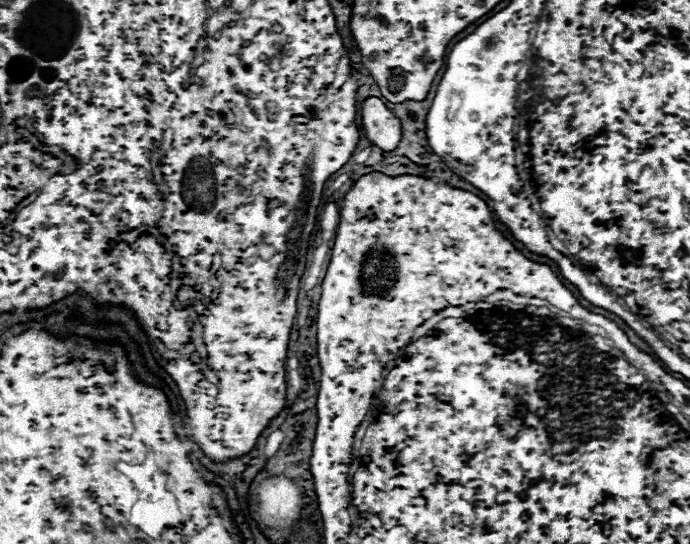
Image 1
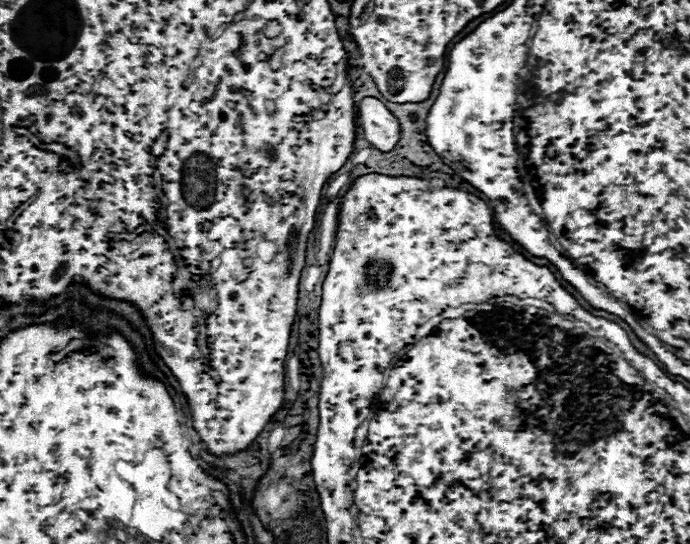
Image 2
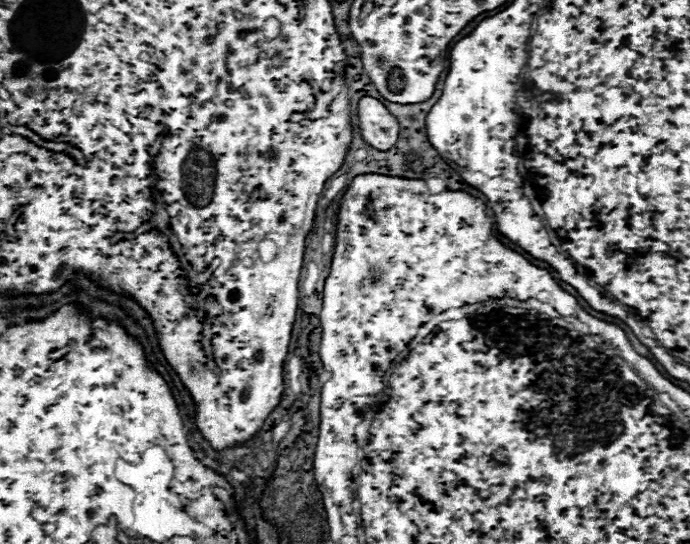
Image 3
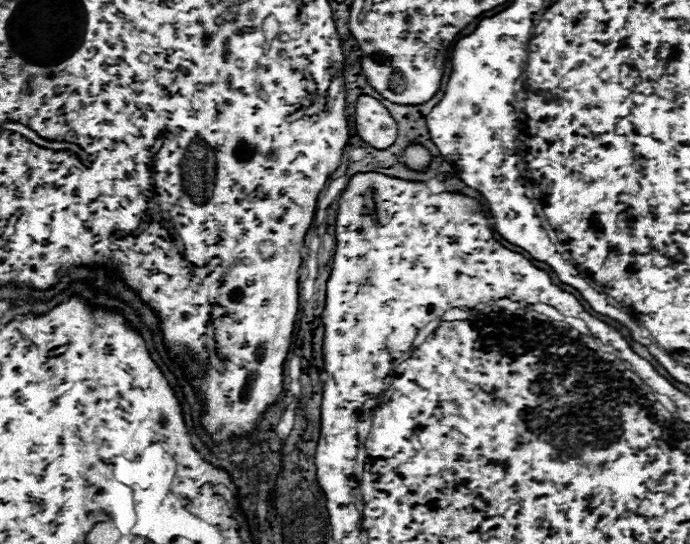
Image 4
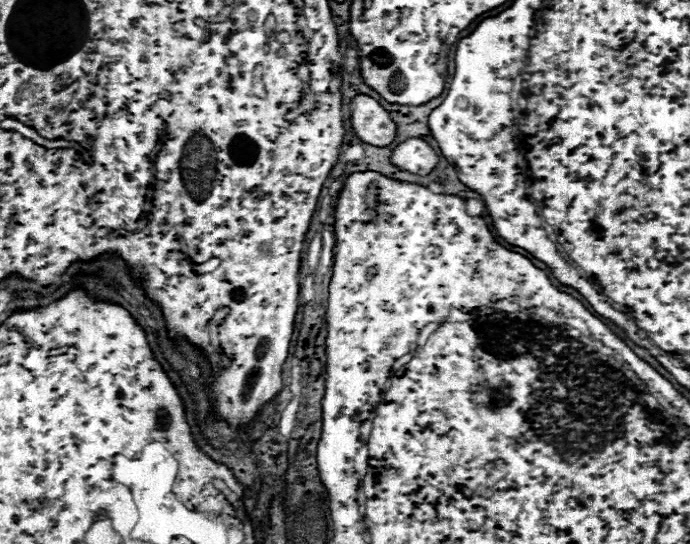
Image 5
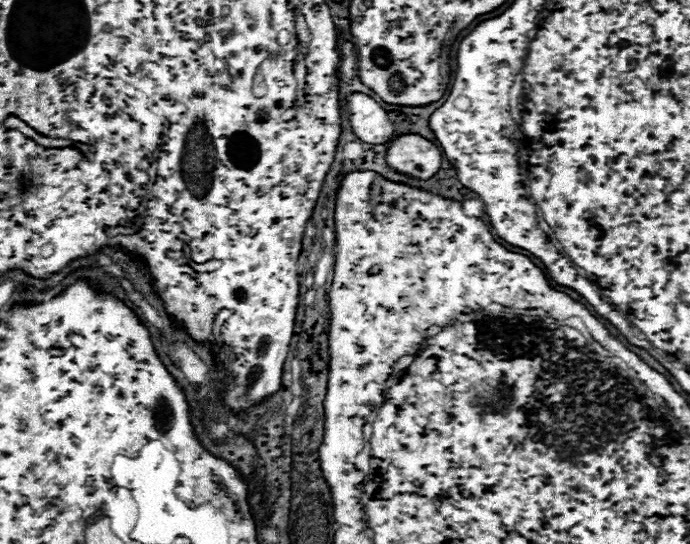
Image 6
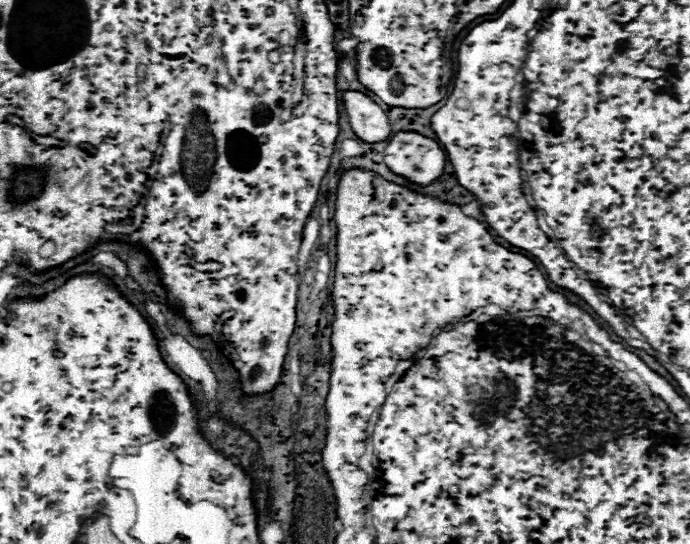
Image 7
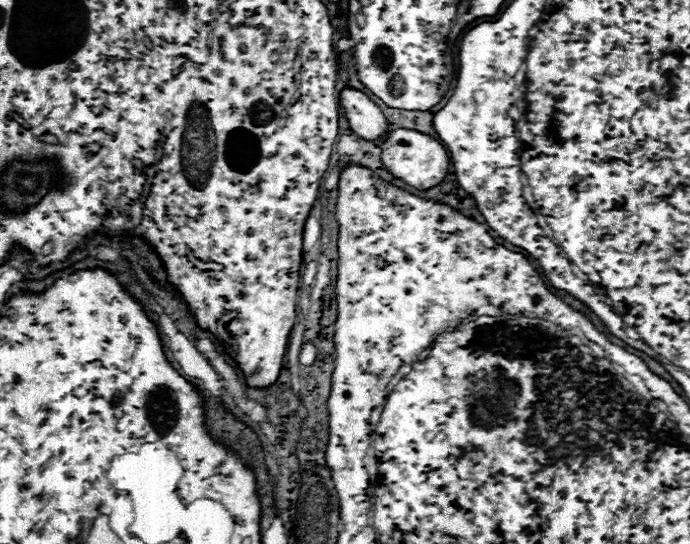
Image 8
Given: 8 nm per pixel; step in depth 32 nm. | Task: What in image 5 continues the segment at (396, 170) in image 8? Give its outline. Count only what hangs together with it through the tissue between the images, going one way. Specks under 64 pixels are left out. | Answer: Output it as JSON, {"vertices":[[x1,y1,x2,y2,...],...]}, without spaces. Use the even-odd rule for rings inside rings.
{"vertices":[[406,138,392,150,390,162,406,172,428,176,438,166,440,154,422,138]]}

